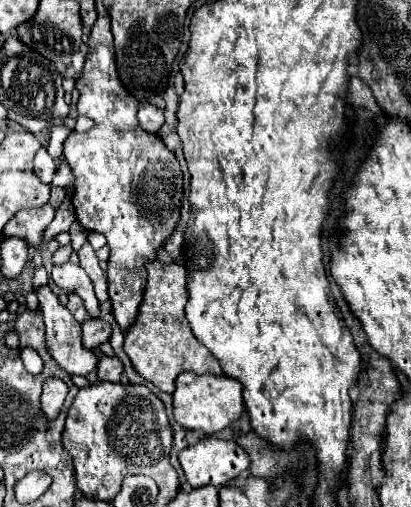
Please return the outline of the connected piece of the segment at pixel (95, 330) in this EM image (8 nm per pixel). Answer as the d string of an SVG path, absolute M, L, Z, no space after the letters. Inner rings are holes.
M87 319L83 321L83 345L87 349L97 349L101 343L109 341L111 325L103 319Z

